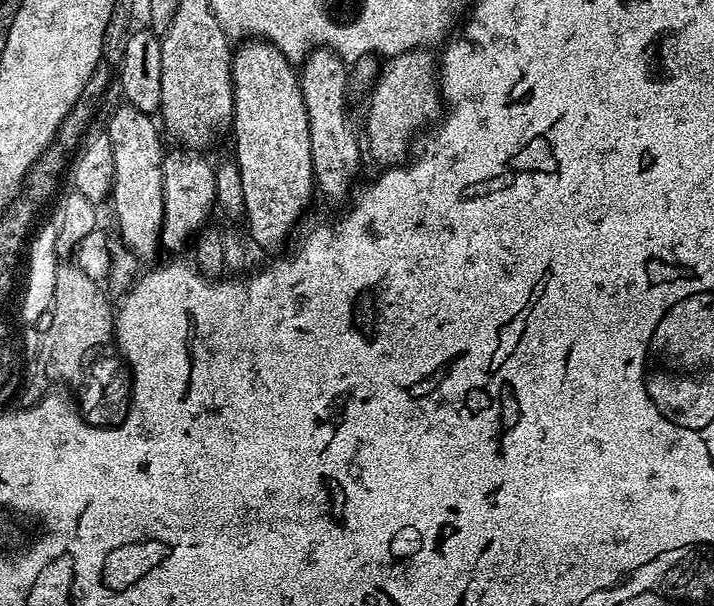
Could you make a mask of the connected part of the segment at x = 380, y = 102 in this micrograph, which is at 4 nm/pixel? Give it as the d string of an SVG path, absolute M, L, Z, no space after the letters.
M412 49L389 57L375 79L366 116L366 150L379 167L395 167L403 163L414 134L426 124L439 119L442 112L439 73L435 55L427 49Z

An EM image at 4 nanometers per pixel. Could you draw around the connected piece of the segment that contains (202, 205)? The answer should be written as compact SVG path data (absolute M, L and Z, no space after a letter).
M176 150L180 152L172 152L169 151L167 155L165 155L164 158L164 165L162 166L162 202L164 203L164 222L162 224L162 230L160 231L160 242L161 245L165 249L169 248L169 253L172 254L180 254L183 252L180 252L183 250L184 247L191 245L193 243L194 237L199 233L200 229L205 227L209 223L208 215L211 214L211 212L214 212L214 209L216 208L216 170L215 167L210 163L207 164L206 161L203 160L201 153L196 150Z

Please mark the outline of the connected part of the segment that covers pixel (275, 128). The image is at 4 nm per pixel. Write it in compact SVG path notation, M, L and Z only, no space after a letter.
M259 38L249 39L235 49L232 58L232 93L234 110L230 136L236 139L234 162L242 178L244 216L248 232L256 244L276 248L296 228L314 196L312 159L310 158L310 122L306 118L306 102L302 98L300 78L293 63L273 44Z

